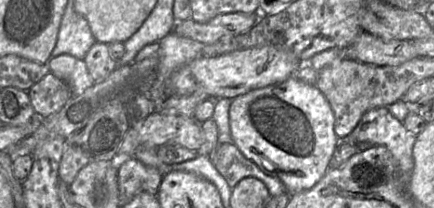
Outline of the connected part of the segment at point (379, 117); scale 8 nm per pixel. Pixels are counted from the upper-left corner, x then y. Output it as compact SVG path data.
M387 107L366 111L349 135L357 144L366 142L387 147L407 182L414 167L413 148L417 135L395 118Z

